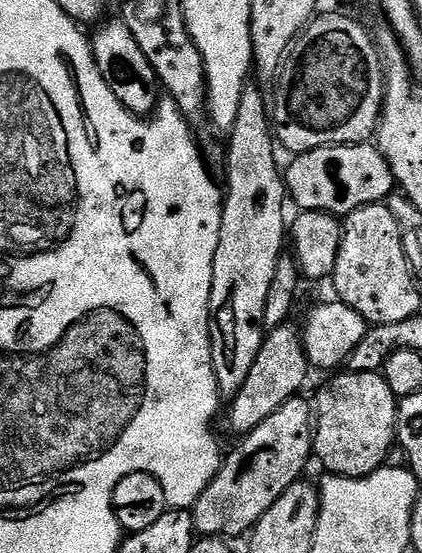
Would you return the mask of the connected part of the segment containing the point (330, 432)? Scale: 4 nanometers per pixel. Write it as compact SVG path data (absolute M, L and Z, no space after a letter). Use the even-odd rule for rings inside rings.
M344 370L336 374L313 399L314 410L314 454L333 475L344 475L347 479L360 479L379 470L387 461L387 455L397 443L397 396L387 384L386 374L378 371L353 372Z

